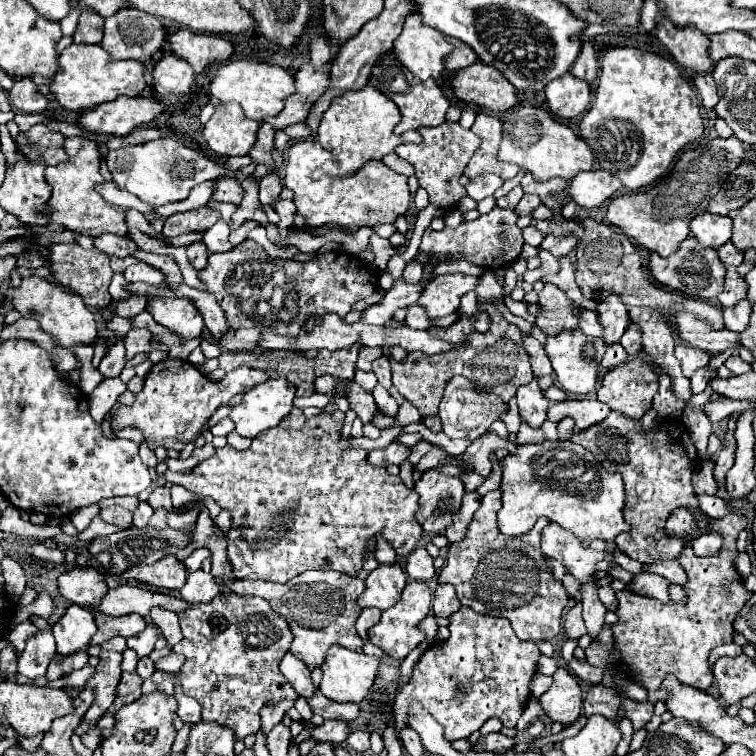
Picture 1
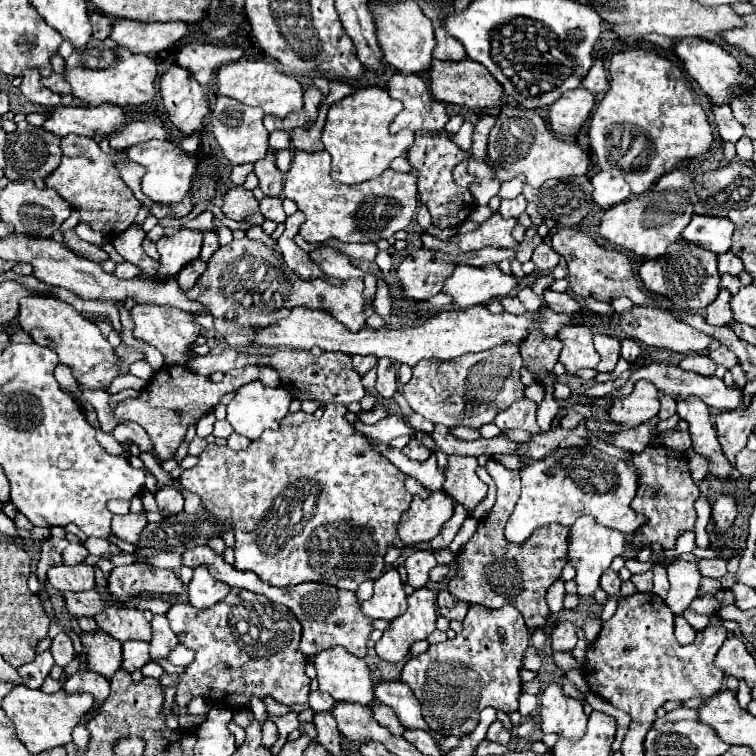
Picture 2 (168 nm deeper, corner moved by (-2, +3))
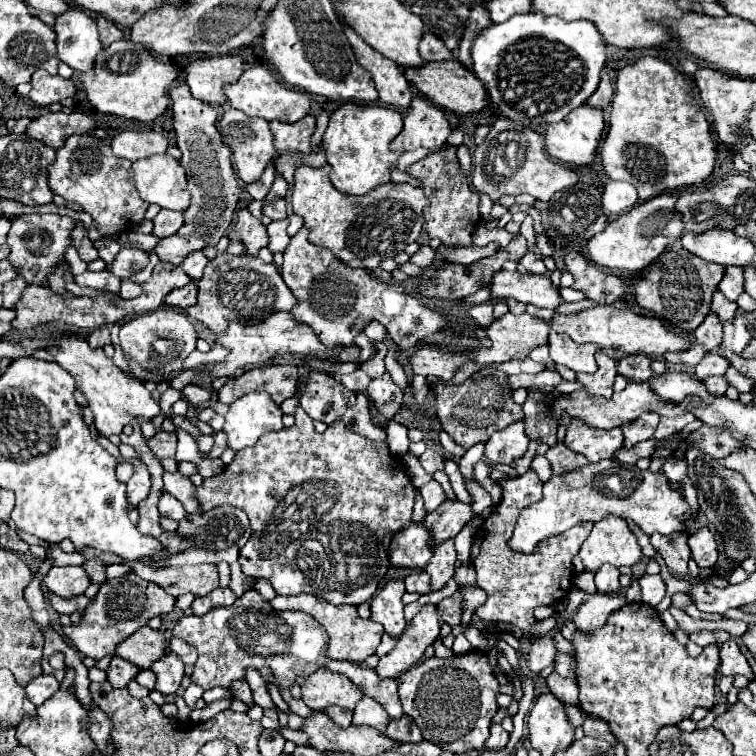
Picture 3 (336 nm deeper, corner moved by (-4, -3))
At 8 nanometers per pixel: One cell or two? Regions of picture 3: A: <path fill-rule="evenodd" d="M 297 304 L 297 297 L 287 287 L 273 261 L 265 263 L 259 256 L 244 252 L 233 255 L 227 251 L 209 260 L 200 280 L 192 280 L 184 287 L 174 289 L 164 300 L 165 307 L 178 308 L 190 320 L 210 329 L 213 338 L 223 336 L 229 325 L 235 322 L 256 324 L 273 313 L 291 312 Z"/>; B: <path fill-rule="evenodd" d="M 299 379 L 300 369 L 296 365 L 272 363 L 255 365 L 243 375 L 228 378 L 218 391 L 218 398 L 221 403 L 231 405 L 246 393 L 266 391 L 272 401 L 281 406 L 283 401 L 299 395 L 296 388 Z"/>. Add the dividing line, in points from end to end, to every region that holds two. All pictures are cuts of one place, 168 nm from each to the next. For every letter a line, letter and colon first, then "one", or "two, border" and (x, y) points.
A: two, border (198, 280), (196, 300), (192, 305), (182, 310)
B: one

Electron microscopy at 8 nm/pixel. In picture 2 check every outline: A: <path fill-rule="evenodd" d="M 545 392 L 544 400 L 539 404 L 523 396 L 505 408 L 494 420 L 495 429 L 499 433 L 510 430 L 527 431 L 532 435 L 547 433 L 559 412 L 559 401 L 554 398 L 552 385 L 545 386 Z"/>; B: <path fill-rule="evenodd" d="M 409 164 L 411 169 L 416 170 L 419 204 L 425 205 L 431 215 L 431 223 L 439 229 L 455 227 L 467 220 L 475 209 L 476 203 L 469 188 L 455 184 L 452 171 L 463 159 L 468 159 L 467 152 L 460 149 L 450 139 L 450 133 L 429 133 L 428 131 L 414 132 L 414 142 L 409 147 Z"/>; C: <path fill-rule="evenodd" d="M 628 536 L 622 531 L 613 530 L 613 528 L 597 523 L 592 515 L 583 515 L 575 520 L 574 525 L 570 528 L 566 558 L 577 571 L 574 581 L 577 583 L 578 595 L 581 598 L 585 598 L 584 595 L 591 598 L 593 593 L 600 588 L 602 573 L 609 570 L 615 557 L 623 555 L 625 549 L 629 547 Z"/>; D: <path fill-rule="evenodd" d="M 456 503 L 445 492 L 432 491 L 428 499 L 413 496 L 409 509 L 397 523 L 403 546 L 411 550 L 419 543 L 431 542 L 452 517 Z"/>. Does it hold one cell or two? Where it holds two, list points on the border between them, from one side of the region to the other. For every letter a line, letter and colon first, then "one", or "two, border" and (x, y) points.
A: two, border (538, 404), (535, 411), (535, 420), (540, 431)
B: one
C: one
D: one

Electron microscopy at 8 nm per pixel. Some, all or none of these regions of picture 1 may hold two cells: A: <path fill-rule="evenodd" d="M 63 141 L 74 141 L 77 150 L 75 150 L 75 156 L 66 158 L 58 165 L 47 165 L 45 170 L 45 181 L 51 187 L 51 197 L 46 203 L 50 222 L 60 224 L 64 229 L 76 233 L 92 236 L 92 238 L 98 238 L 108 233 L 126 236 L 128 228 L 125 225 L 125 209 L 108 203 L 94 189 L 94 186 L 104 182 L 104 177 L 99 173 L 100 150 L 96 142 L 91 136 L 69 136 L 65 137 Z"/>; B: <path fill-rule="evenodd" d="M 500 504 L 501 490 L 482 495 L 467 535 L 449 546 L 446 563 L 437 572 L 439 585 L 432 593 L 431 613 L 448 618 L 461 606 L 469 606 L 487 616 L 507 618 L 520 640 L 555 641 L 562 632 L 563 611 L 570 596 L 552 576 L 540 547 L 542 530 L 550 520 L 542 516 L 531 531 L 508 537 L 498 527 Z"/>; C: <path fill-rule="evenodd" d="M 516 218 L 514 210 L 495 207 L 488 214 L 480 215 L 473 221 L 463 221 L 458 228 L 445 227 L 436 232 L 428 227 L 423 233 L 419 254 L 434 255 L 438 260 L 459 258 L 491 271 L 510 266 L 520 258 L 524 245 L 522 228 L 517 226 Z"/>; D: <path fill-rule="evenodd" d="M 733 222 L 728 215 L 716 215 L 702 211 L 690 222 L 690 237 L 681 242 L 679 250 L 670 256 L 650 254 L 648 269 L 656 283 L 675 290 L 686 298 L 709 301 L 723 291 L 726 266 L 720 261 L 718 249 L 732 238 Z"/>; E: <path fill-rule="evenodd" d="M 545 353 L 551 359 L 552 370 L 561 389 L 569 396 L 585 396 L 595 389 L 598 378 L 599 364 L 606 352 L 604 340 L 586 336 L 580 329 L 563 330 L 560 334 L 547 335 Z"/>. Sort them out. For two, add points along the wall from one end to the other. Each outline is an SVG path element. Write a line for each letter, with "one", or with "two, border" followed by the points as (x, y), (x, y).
A: one
B: two, border (439, 584), (450, 583), (462, 605)
C: one
D: two, border (690, 237), (692, 236), (701, 245), (717, 249)
E: one

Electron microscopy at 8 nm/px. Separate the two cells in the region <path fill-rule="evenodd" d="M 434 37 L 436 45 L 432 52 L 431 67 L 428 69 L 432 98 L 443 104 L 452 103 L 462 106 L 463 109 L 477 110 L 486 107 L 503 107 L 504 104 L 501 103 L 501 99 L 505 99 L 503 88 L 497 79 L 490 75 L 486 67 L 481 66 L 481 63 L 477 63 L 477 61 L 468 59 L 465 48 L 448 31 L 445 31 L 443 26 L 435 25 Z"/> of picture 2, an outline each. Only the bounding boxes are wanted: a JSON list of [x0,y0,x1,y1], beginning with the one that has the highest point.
[[432,25,467,62],[428,58,504,110]]

